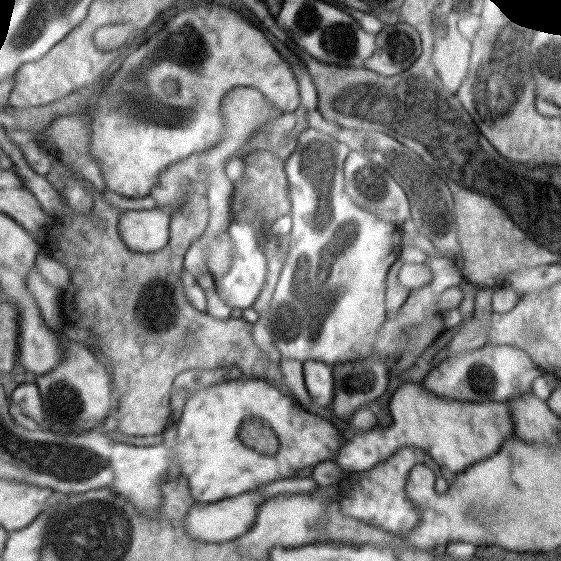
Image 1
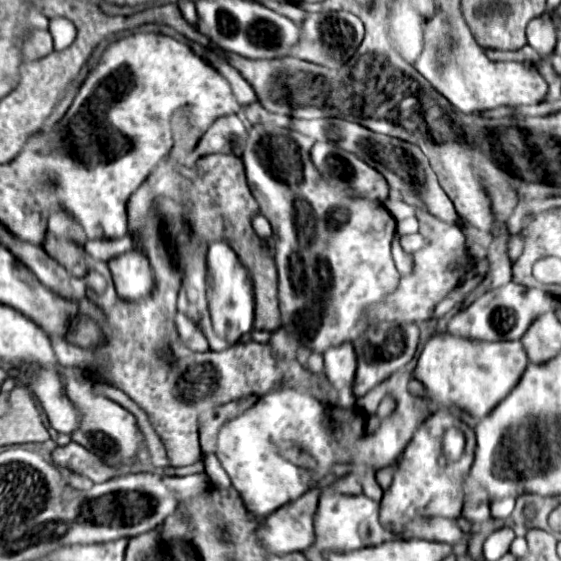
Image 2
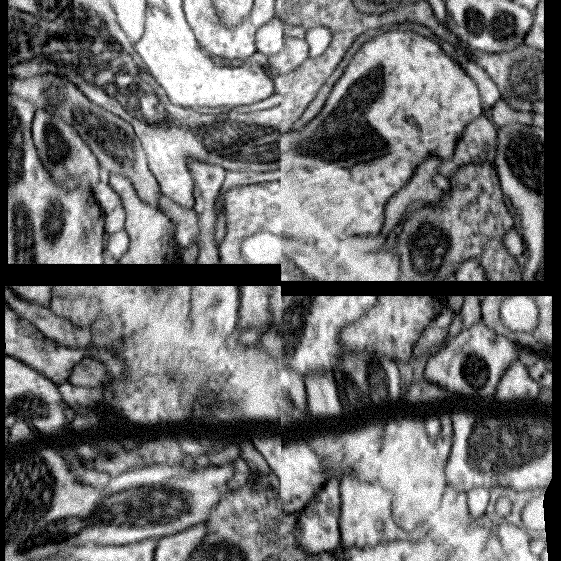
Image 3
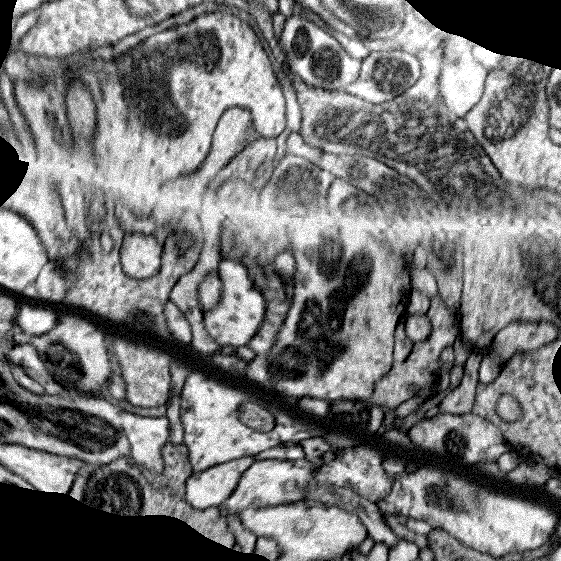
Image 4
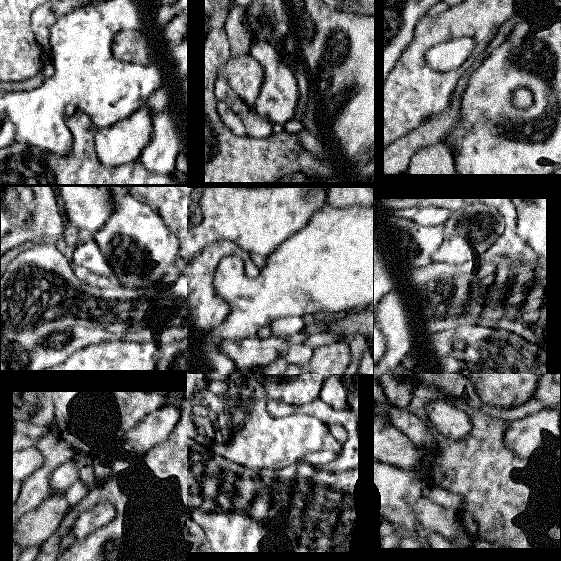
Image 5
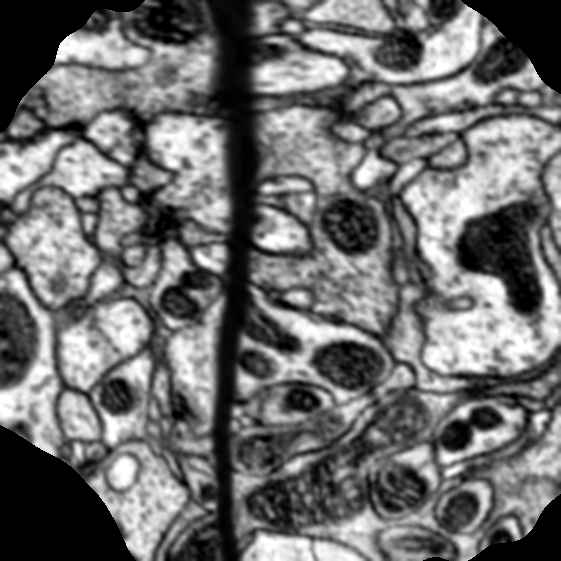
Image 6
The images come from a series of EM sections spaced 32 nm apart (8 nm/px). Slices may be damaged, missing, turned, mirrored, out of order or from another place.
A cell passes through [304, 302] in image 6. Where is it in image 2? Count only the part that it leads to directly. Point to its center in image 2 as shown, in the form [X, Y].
[263, 229]

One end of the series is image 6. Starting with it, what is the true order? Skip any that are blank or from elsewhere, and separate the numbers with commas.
6, 3, 2, 4, 1, 5

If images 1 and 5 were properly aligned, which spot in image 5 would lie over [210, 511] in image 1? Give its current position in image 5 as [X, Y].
[115, 133]

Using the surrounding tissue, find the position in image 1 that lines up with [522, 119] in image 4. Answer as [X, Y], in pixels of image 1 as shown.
[508, 92]

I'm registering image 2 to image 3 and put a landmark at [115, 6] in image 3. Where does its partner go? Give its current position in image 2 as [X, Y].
[398, 38]

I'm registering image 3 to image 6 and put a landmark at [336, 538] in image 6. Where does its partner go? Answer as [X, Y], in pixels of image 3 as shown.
[117, 17]

